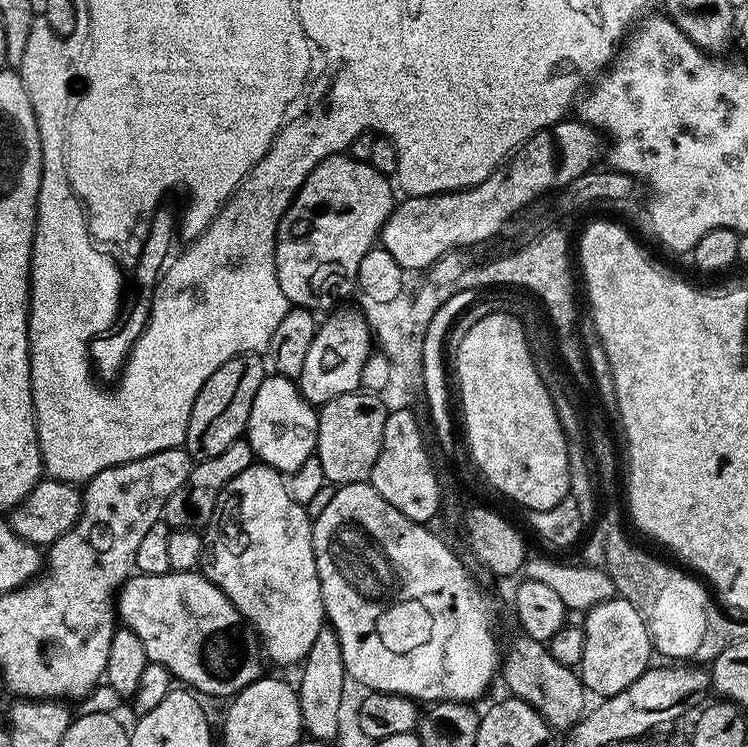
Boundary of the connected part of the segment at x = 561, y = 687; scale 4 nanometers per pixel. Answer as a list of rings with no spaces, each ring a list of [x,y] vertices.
[[[520,634],[512,644],[512,649],[502,656],[502,680],[511,695],[518,700],[525,700],[554,730],[567,730],[580,721],[586,711],[584,696],[586,689],[576,668],[568,668],[558,662],[541,641],[531,640]]]

